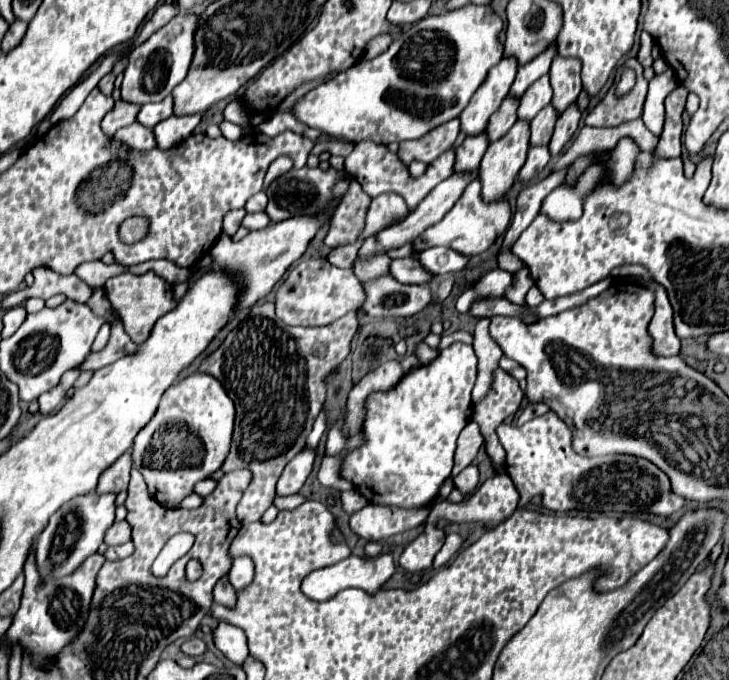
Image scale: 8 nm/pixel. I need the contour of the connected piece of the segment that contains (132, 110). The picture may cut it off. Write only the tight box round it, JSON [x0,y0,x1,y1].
[102,101,142,135]

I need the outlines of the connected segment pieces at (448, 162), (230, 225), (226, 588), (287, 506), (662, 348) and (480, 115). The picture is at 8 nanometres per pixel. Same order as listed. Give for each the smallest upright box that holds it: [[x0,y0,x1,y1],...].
[[346,141,455,211],[224,209,244,235],[214,577,236,605],[274,493,306,511],[648,283,680,357],[460,57,518,135]]

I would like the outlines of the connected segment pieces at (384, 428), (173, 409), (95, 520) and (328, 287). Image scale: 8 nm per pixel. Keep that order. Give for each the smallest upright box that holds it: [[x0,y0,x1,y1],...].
[[344,343,478,509],[132,373,234,505],[36,491,116,579],[276,259,364,327]]

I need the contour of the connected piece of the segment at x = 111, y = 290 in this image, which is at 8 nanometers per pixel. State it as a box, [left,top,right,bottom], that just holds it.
[104,271,176,345]

